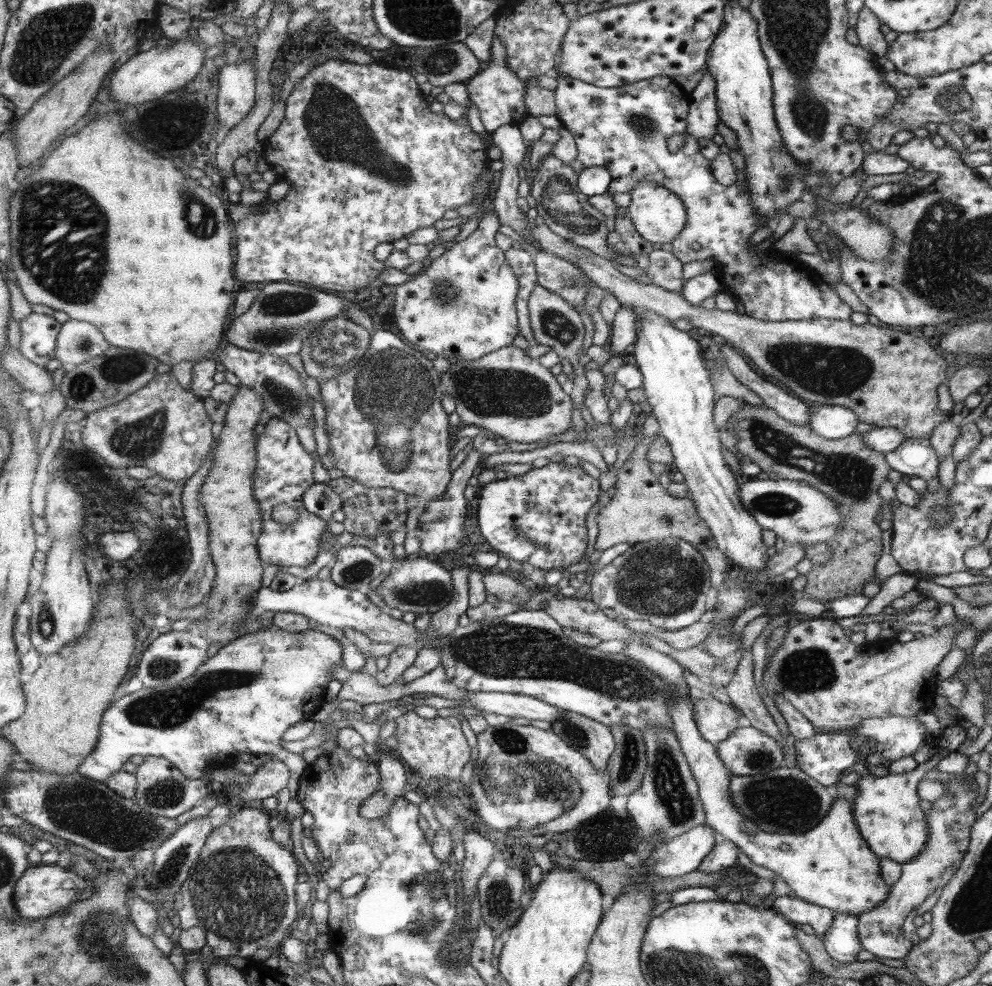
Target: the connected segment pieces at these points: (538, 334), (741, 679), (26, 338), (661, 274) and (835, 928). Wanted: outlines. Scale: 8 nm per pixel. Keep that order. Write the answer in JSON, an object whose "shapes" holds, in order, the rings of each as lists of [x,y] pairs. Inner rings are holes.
{"shapes":[[[[538,284],[532,289],[527,305],[534,339],[538,341],[538,344],[551,346],[560,358],[568,358],[575,366],[579,349],[583,346],[582,340],[584,340],[585,333],[583,321],[578,311],[570,306],[562,296],[558,296],[558,294]]],[[[742,650],[742,659],[736,665],[732,680],[726,687],[730,702],[750,720],[750,726],[776,738],[780,745],[782,741],[786,741],[758,693],[758,686],[754,680],[752,651]]],[[[30,313],[18,321],[20,325],[19,351],[30,362],[45,368],[55,358],[56,340],[62,324],[50,315]]],[[[663,249],[649,252],[650,265],[645,269],[646,276],[652,280],[652,285],[663,287],[674,292],[682,290],[684,284],[682,261],[671,252]]],[[[835,914],[830,929],[822,939],[831,958],[843,964],[857,961],[858,953],[863,950],[857,934],[858,924],[859,916]]]]}

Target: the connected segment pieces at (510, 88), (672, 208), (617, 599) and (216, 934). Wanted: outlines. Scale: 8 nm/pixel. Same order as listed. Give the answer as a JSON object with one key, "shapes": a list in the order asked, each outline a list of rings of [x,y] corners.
{"shapes":[[[[496,36],[492,40],[492,60],[485,65],[484,70],[476,74],[471,82],[465,84],[471,102],[478,108],[478,114],[485,126],[485,130],[492,134],[496,128],[506,124],[520,124],[530,116],[526,102],[524,102],[527,83],[513,74],[506,64],[506,48],[504,42]]],[[[642,181],[636,183],[630,193],[630,205],[628,206],[628,216],[638,231],[648,242],[648,244],[666,244],[676,240],[680,232],[687,223],[687,207],[683,199],[676,193],[652,181]]],[[[666,537],[662,540],[639,542],[631,545],[624,554],[602,570],[595,572],[589,588],[591,601],[614,620],[648,620],[654,631],[661,629],[676,632],[702,620],[700,616],[706,612],[706,592],[712,588],[708,570],[710,568],[704,562],[702,554],[685,540]]],[[[236,808],[236,815],[221,826],[214,827],[212,833],[208,835],[205,845],[200,851],[199,859],[196,864],[190,867],[188,878],[183,882],[183,886],[174,896],[173,910],[176,913],[176,924],[183,930],[198,926],[205,931],[207,936],[207,945],[212,947],[213,954],[216,957],[235,957],[251,961],[252,959],[265,959],[265,955],[272,950],[277,950],[282,945],[284,936],[288,934],[288,928],[292,926],[292,922],[296,920],[296,902],[294,898],[294,886],[296,886],[296,876],[298,876],[298,860],[294,858],[294,853],[291,852],[290,846],[282,846],[280,843],[272,839],[272,832],[270,832],[270,816],[261,809],[256,808]]]]}

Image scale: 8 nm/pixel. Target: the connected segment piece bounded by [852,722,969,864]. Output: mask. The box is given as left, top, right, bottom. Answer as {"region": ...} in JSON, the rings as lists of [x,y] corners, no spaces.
{"region":[[[963,723],[947,726],[941,738],[937,740],[939,751],[930,760],[926,760],[909,773],[895,774],[889,772],[883,777],[874,774],[860,775],[856,782],[857,796],[852,802],[854,807],[856,826],[860,834],[867,839],[868,846],[880,858],[891,858],[900,864],[910,862],[924,850],[928,842],[927,813],[922,810],[920,797],[918,796],[918,784],[926,772],[937,766],[944,756],[956,751],[969,736]]]}

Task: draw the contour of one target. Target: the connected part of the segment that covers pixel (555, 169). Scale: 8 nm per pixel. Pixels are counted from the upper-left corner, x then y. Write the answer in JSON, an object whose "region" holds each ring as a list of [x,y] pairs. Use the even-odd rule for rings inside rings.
{"region":[[[548,153],[541,159],[540,165],[536,167],[535,172],[536,175],[529,178],[530,194],[536,200],[535,207],[538,214],[542,216],[544,223],[554,233],[562,235],[566,240],[576,244],[576,246],[610,258],[615,264],[638,266],[636,256],[620,255],[612,245],[608,244],[607,217],[590,204],[589,196],[582,194],[578,190],[578,174],[576,174],[572,166],[557,159],[552,153]]]}

